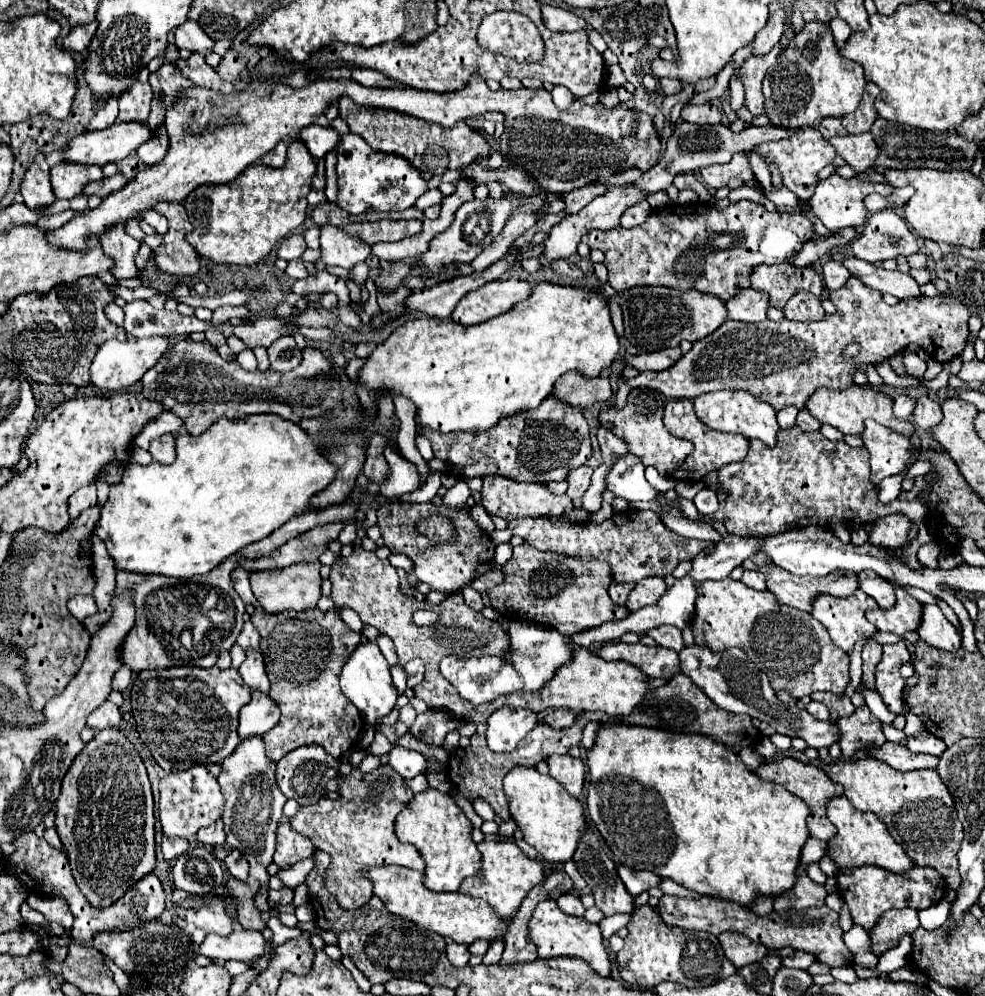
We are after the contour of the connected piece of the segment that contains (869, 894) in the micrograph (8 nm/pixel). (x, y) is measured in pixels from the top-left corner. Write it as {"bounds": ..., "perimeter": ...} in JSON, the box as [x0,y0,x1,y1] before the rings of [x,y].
{"bounds":[835,865,947,931],"perimeter":[[[913,865],[907,873],[893,873],[881,867],[847,867],[839,869],[835,875],[837,893],[847,903],[853,921],[861,925],[865,931],[871,931],[877,925],[877,919],[889,909],[927,909],[933,903],[941,901],[947,891],[945,877],[933,867],[917,867]]]}

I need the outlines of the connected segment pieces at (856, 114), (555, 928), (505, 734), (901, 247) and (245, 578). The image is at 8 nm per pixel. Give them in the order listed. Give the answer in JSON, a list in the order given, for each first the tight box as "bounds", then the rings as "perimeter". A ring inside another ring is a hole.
[{"bounds":[841,81,879,133],"perimeter":[[[869,81],[867,87],[865,87],[865,93],[863,93],[863,99],[861,99],[859,107],[857,107],[853,113],[841,117],[843,127],[845,127],[849,133],[863,133],[863,131],[869,131],[869,129],[871,129],[873,121],[877,119],[877,111],[875,111],[875,107],[873,107],[877,95],[879,95],[879,87],[875,87],[875,85]]]},{"bounds":[529,899,611,977],"perimeter":[[[545,899],[535,907],[533,917],[529,919],[529,937],[537,945],[537,955],[543,959],[557,957],[557,955],[579,957],[579,959],[587,961],[599,975],[603,975],[603,977],[611,975],[609,955],[605,951],[605,943],[603,943],[599,925],[587,923],[583,917],[573,917],[573,915],[563,913],[553,899]]]},{"bounds":[487,707,537,753],"perimeter":[[[501,707],[487,721],[487,745],[495,753],[509,753],[535,727],[537,713],[531,709]]]},{"bounds":[851,209,917,263],"perimeter":[[[893,209],[873,213],[859,239],[851,243],[853,255],[879,263],[885,259],[895,259],[897,255],[911,255],[917,251],[915,235]]]},{"bounds":[231,567,255,605],"perimeter":[[[237,567],[237,569],[233,569],[233,573],[231,573],[231,579],[233,579],[235,591],[239,593],[239,597],[241,597],[241,599],[243,599],[247,605],[255,603],[255,597],[253,597],[253,593],[251,593],[251,587],[249,587],[249,571],[245,571],[245,569]]]}]

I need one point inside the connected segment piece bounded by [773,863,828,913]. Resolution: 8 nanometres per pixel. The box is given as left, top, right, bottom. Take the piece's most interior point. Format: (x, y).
(806, 894)

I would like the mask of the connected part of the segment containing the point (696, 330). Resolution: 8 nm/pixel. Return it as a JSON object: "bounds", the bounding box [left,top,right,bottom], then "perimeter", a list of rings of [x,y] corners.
{"bounds":[619,287,727,353],"perimeter":[[[635,287],[619,295],[619,305],[625,315],[625,335],[633,345],[639,345],[641,353],[679,347],[681,339],[691,343],[699,341],[727,319],[723,299],[709,293],[699,293],[695,289],[681,291],[669,287]]]}

